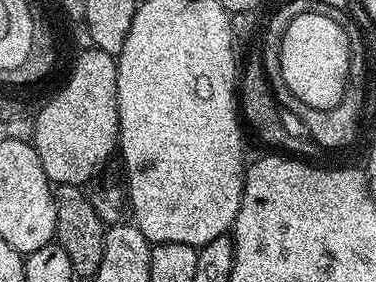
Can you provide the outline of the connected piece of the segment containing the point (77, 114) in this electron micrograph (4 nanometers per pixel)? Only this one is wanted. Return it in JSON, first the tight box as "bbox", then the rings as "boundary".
{"bbox":[33,48,119,187],"boundary":[[[94,48],[84,49],[71,66],[67,83],[34,115],[35,137],[33,145],[41,160],[41,168],[52,183],[61,186],[82,187],[90,178],[104,169],[103,166],[116,153],[119,144],[119,105],[117,104],[117,58],[109,52]]]}

